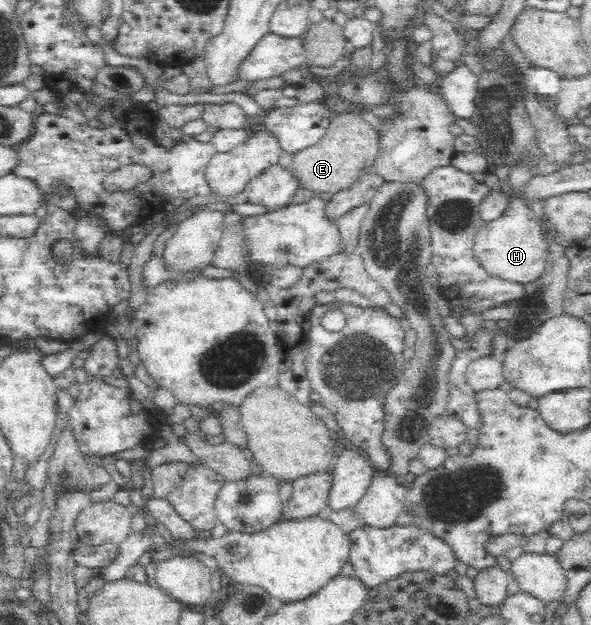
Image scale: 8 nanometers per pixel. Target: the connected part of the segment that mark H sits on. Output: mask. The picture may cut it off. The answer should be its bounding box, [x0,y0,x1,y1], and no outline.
[473,201,546,284]

